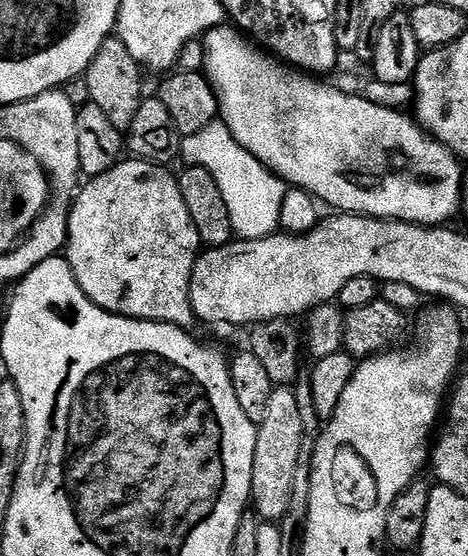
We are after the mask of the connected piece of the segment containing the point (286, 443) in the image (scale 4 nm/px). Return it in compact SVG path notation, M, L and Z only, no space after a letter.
M289 387L274 388L271 399L267 402L267 413L257 425L257 442L255 443L255 463L253 464L252 508L257 508L260 520L265 523L277 523L283 515L287 515L287 507L291 503L291 487L295 483L295 466L299 463L299 447L303 447L303 419L299 415L299 403L295 399L293 389Z

